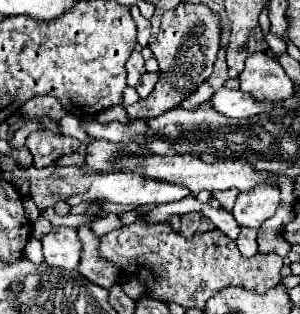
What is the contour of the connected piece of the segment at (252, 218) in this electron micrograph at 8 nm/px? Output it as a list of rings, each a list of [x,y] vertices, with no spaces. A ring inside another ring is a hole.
[[[260,185],[248,193],[240,193],[234,203],[234,217],[240,227],[260,227],[270,219],[280,203],[280,191],[268,185]]]

